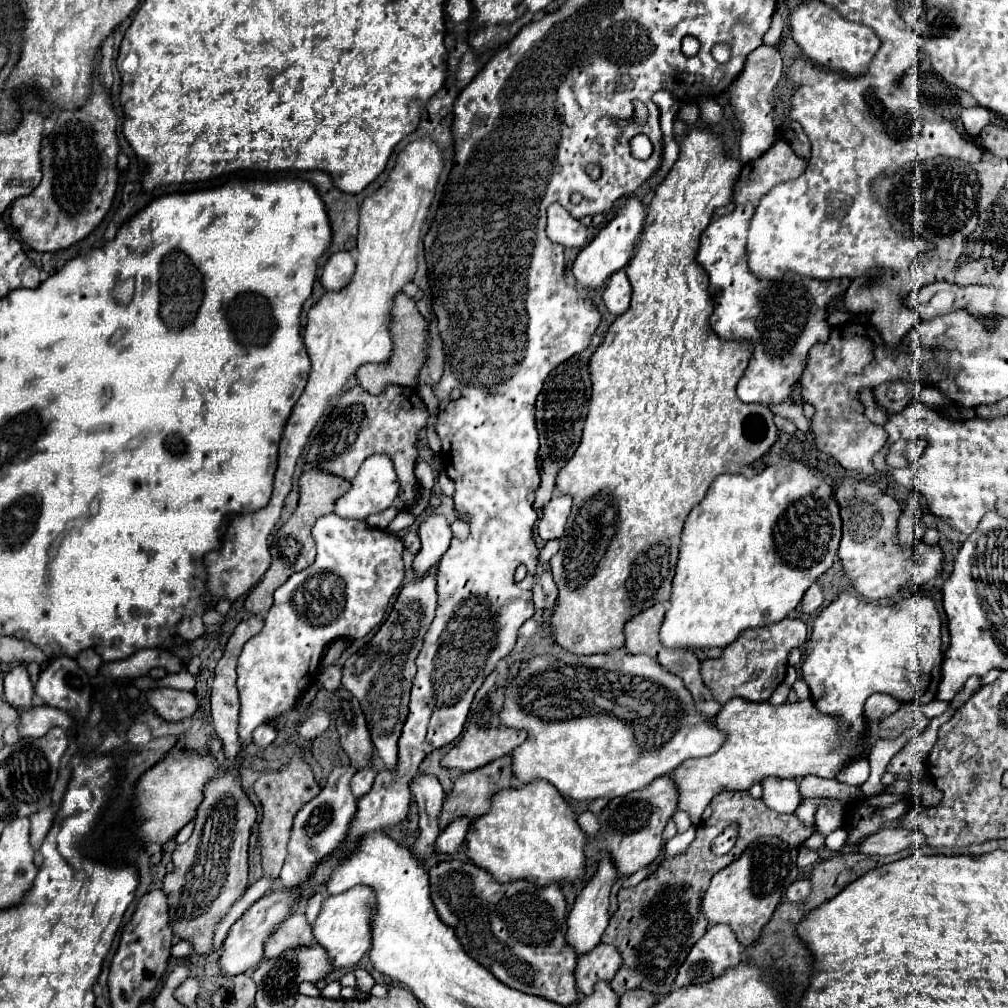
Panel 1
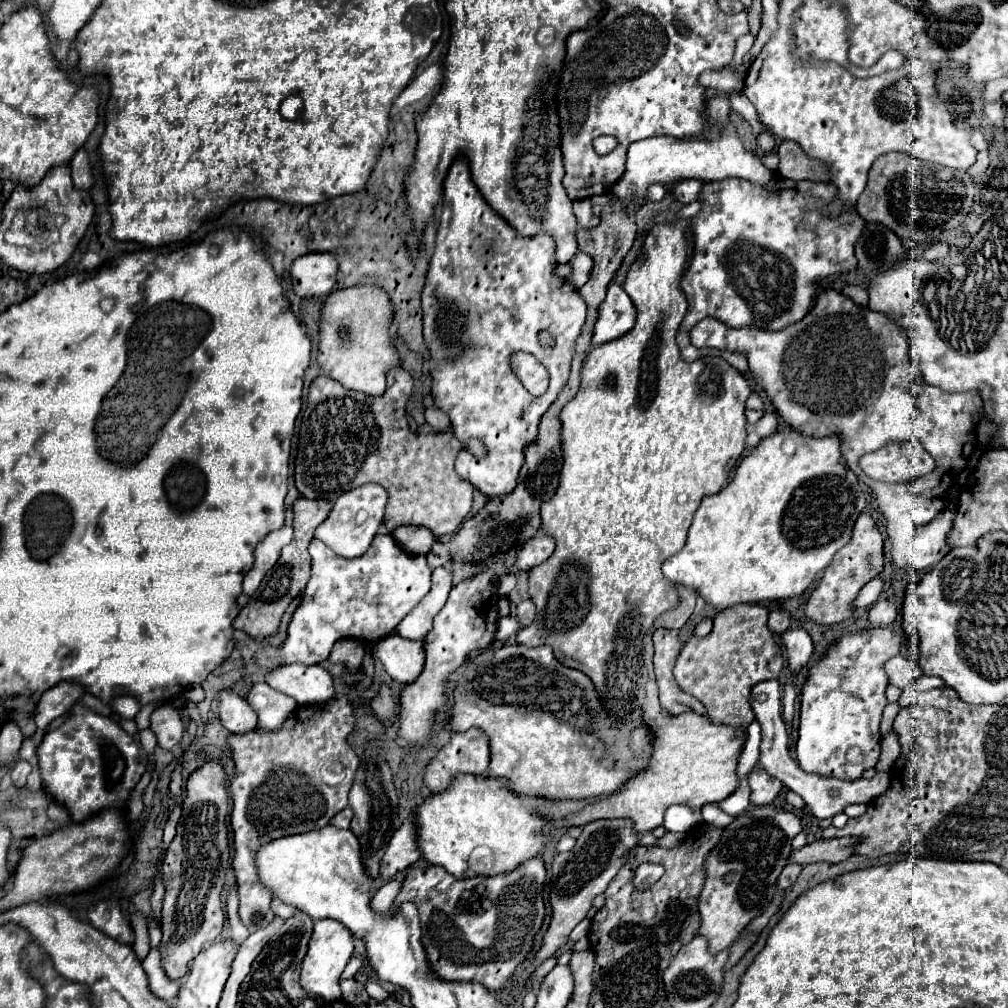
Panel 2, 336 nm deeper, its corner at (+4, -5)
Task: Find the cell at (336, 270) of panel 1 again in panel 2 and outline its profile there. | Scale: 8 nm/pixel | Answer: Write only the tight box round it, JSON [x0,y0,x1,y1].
[289,253,337,299]

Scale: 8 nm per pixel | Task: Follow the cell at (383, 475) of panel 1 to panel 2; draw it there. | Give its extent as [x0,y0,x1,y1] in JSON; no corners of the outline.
[315,483,387,557]

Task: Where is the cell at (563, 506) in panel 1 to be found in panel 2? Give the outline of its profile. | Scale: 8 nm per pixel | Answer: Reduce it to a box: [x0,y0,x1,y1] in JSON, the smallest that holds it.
[515,533,555,571]

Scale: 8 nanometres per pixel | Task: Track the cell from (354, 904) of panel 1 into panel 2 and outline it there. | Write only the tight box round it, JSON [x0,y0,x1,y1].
[299,919,353,1003]

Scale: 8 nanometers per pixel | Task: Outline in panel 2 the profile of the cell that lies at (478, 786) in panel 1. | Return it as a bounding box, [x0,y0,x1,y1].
[381,817,421,879]

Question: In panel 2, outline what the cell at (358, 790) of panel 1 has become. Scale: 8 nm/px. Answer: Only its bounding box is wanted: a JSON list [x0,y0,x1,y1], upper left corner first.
[331,807,353,829]

